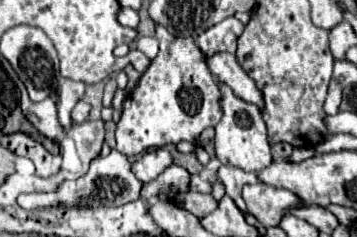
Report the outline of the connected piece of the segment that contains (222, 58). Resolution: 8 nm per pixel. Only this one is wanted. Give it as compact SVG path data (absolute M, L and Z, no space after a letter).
M226 52L214 54L212 58L208 58L208 68L220 82L228 84L238 98L242 98L246 102L254 102L258 108L264 106L260 90L254 86L254 82L248 78L248 74L240 68L234 54L226 54Z

